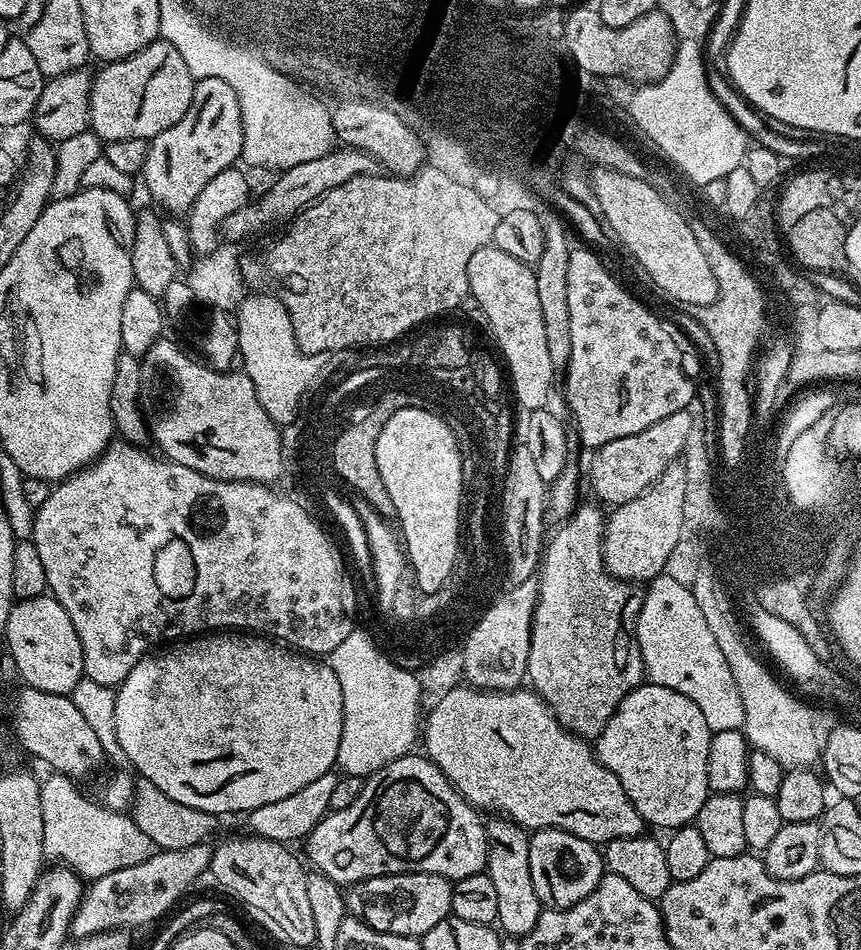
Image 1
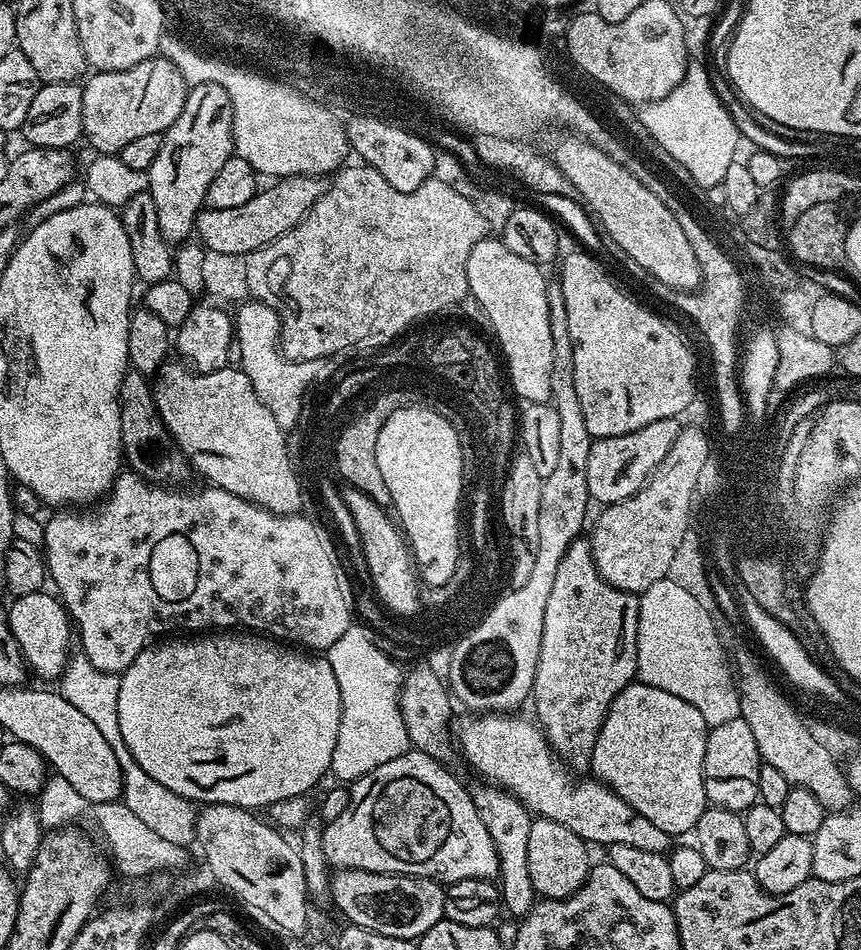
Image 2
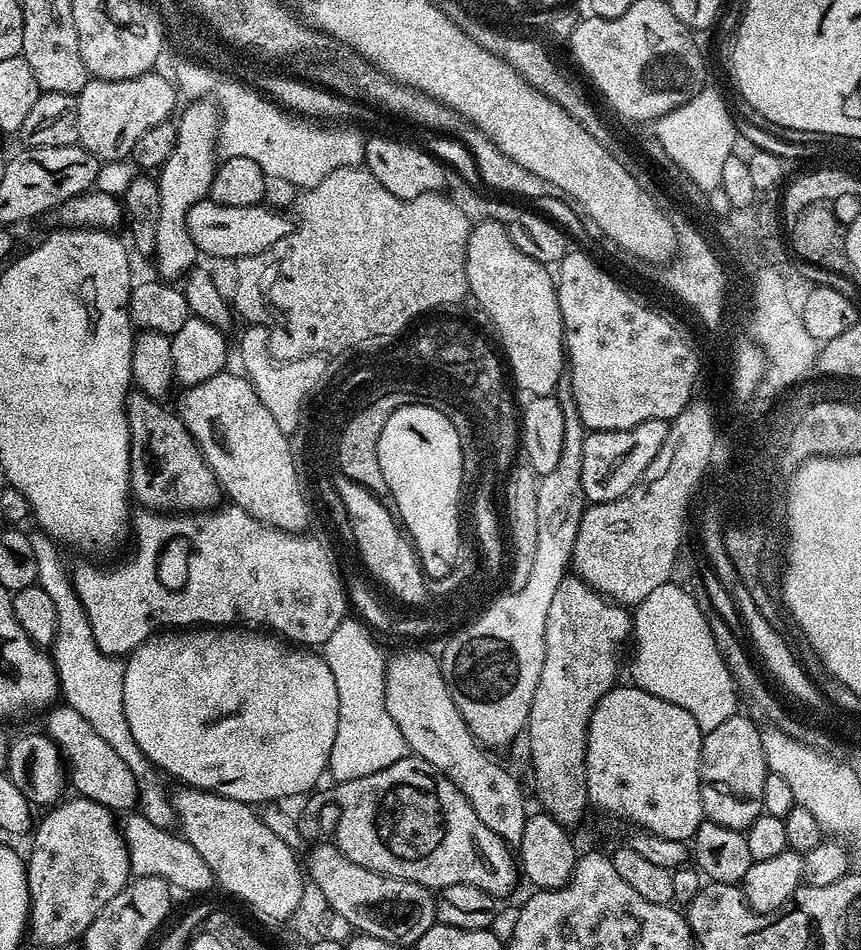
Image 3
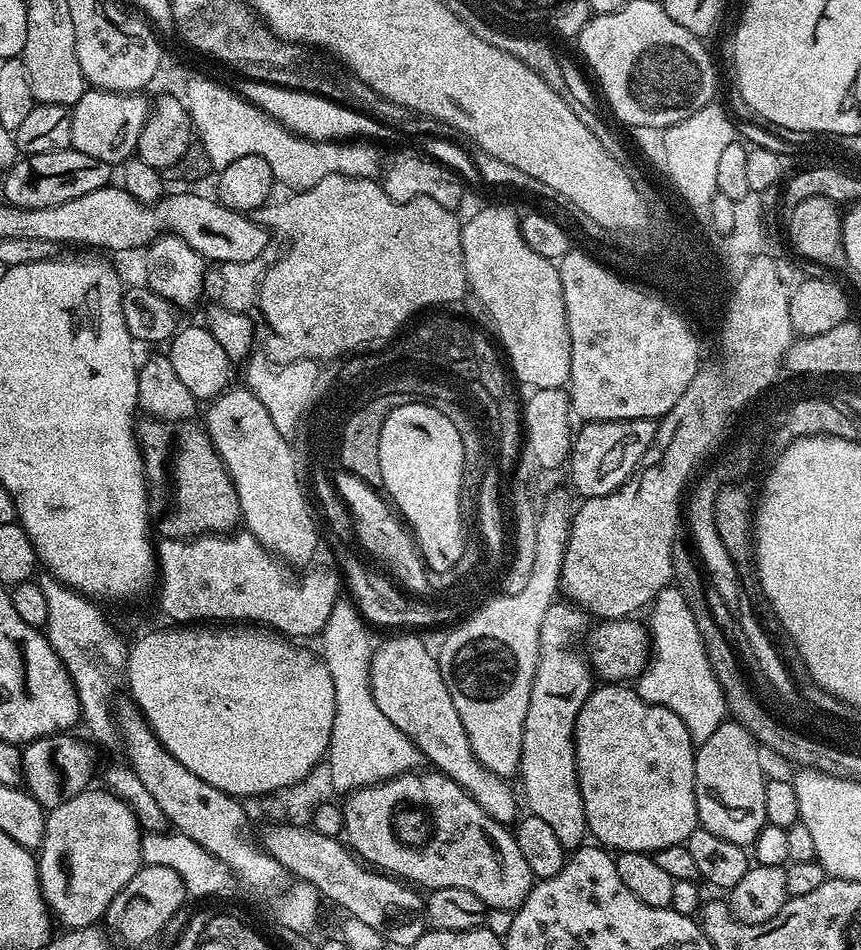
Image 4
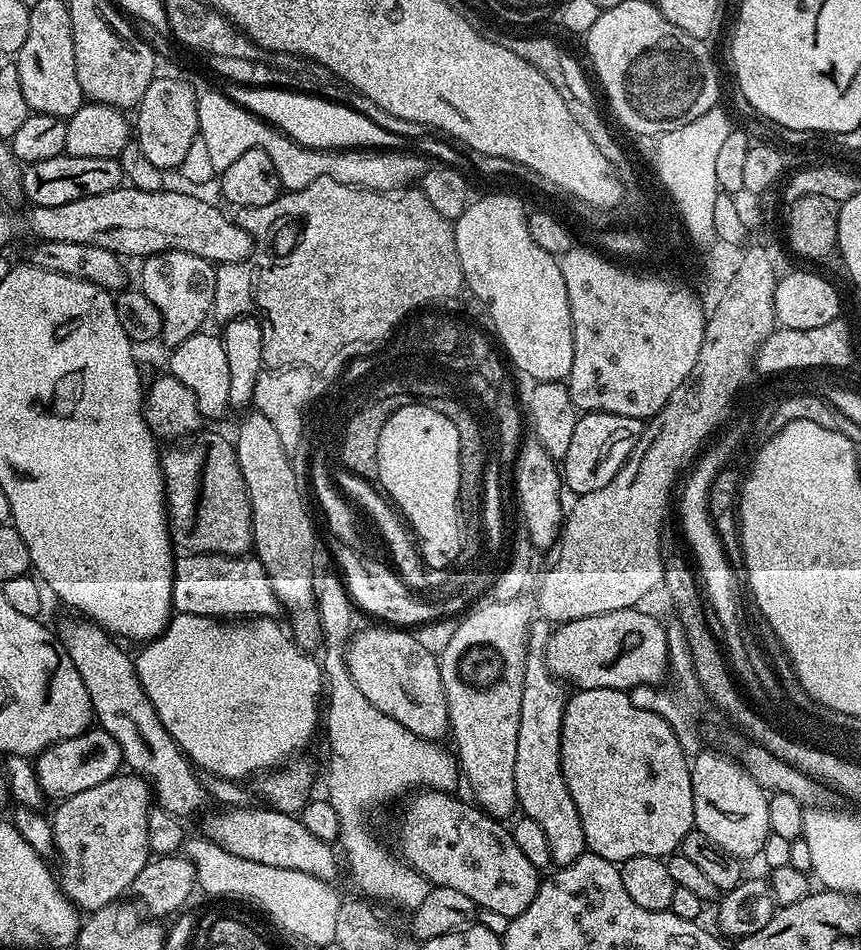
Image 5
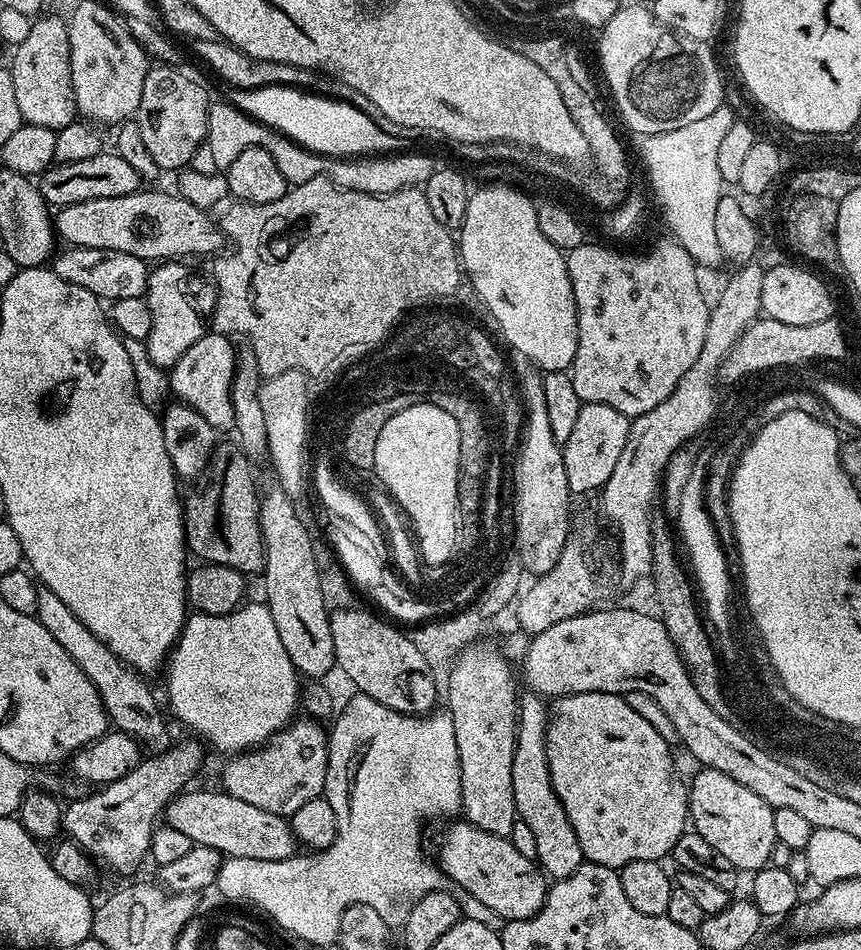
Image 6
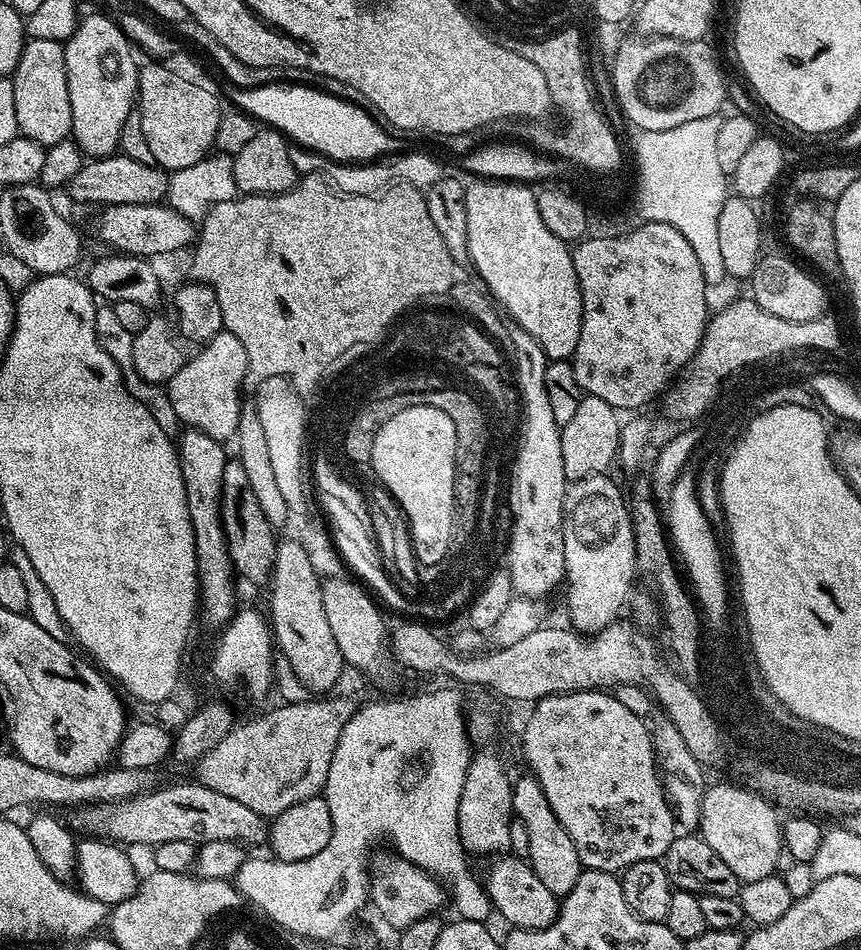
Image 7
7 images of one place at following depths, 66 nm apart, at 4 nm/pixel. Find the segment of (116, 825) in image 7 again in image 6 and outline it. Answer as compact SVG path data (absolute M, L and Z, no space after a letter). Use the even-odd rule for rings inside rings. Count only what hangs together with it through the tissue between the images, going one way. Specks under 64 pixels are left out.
M185 790L169 802L166 809L167 827L186 834L186 838L201 848L213 848L225 857L258 858L259 860L290 860L297 855L298 841L292 833L291 823L278 814L270 814L270 810L258 810L258 806L250 806L250 802L242 802L242 798L234 798L229 792L192 792Z

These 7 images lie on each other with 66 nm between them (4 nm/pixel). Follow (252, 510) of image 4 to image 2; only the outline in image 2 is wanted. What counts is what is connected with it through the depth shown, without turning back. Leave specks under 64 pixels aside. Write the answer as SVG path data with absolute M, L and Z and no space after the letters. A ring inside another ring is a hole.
M165 362L161 364L158 375L154 380L154 395L156 397L156 410L160 414L160 421L168 427L168 435L173 437L175 443L181 451L190 453L196 452L190 456L190 464L198 468L205 476L209 485L226 490L230 494L238 494L238 498L246 498L251 504L262 506L266 510L270 510L274 514L282 516L285 512L292 512L292 508L298 507L298 493L296 492L296 480L292 480L292 468L288 468L289 462L292 461L289 453L290 440L286 435L285 429L278 426L278 422L274 422L274 417L270 414L270 410L266 410L266 406L262 406L262 398L258 398L258 394L254 394L254 386L250 386L250 378L246 378L246 374L241 372L239 367L229 366L222 370L214 370L210 374L202 374L201 372L193 372L189 370L183 363Z

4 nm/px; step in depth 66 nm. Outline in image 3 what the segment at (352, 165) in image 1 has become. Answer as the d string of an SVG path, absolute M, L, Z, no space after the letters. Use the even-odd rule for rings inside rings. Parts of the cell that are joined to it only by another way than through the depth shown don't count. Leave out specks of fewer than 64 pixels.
M211 198L200 200L188 211L190 238L194 238L197 253L217 256L220 260L237 262L247 256L261 254L274 242L286 238L290 231L288 220L260 204L250 206L222 206Z

